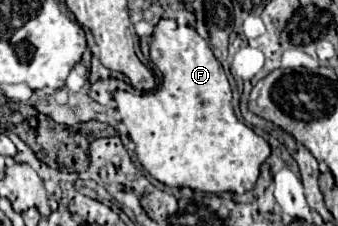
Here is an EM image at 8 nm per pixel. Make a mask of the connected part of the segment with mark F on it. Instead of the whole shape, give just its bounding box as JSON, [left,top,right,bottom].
[113,20,271,194]

